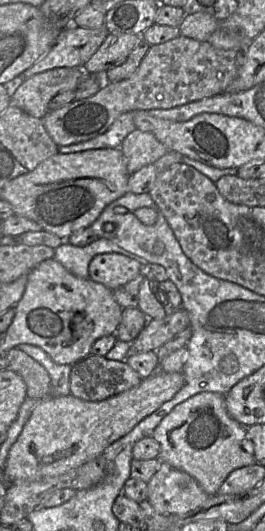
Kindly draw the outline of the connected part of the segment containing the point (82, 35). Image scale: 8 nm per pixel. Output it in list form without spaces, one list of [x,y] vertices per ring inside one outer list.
[[[68,26],[60,31],[48,53],[22,72],[25,80],[55,68],[82,68],[104,42],[108,31]]]

